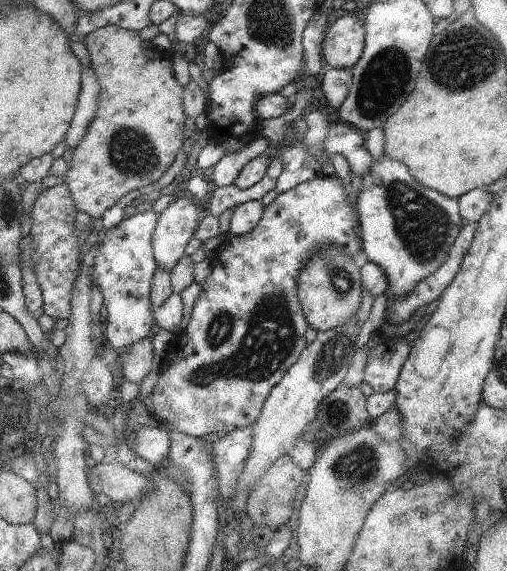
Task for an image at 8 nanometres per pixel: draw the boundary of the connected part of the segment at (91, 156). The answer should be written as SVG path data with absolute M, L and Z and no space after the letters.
M118 25L102 27L83 41L88 46L92 67L103 87L101 109L89 129L89 135L75 150L72 167L65 174L65 183L70 186L80 211L87 212L95 219L101 219L129 193L135 190L150 190L153 183L161 181L161 177L177 161L177 155L191 132L183 127L187 123L188 114L186 87L175 77L173 59L167 57L169 52L162 52L155 47L143 47L143 40L137 32Z

